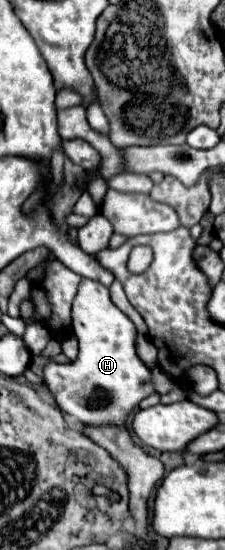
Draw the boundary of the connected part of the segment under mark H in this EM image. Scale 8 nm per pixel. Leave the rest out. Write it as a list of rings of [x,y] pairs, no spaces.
[[[87,278],[79,284],[71,320],[79,342],[79,356],[69,364],[49,360],[43,368],[43,382],[47,382],[47,388],[63,414],[71,414],[83,424],[123,424],[127,414],[153,392],[149,368],[135,352],[135,326],[119,308],[115,308],[109,290]]]

